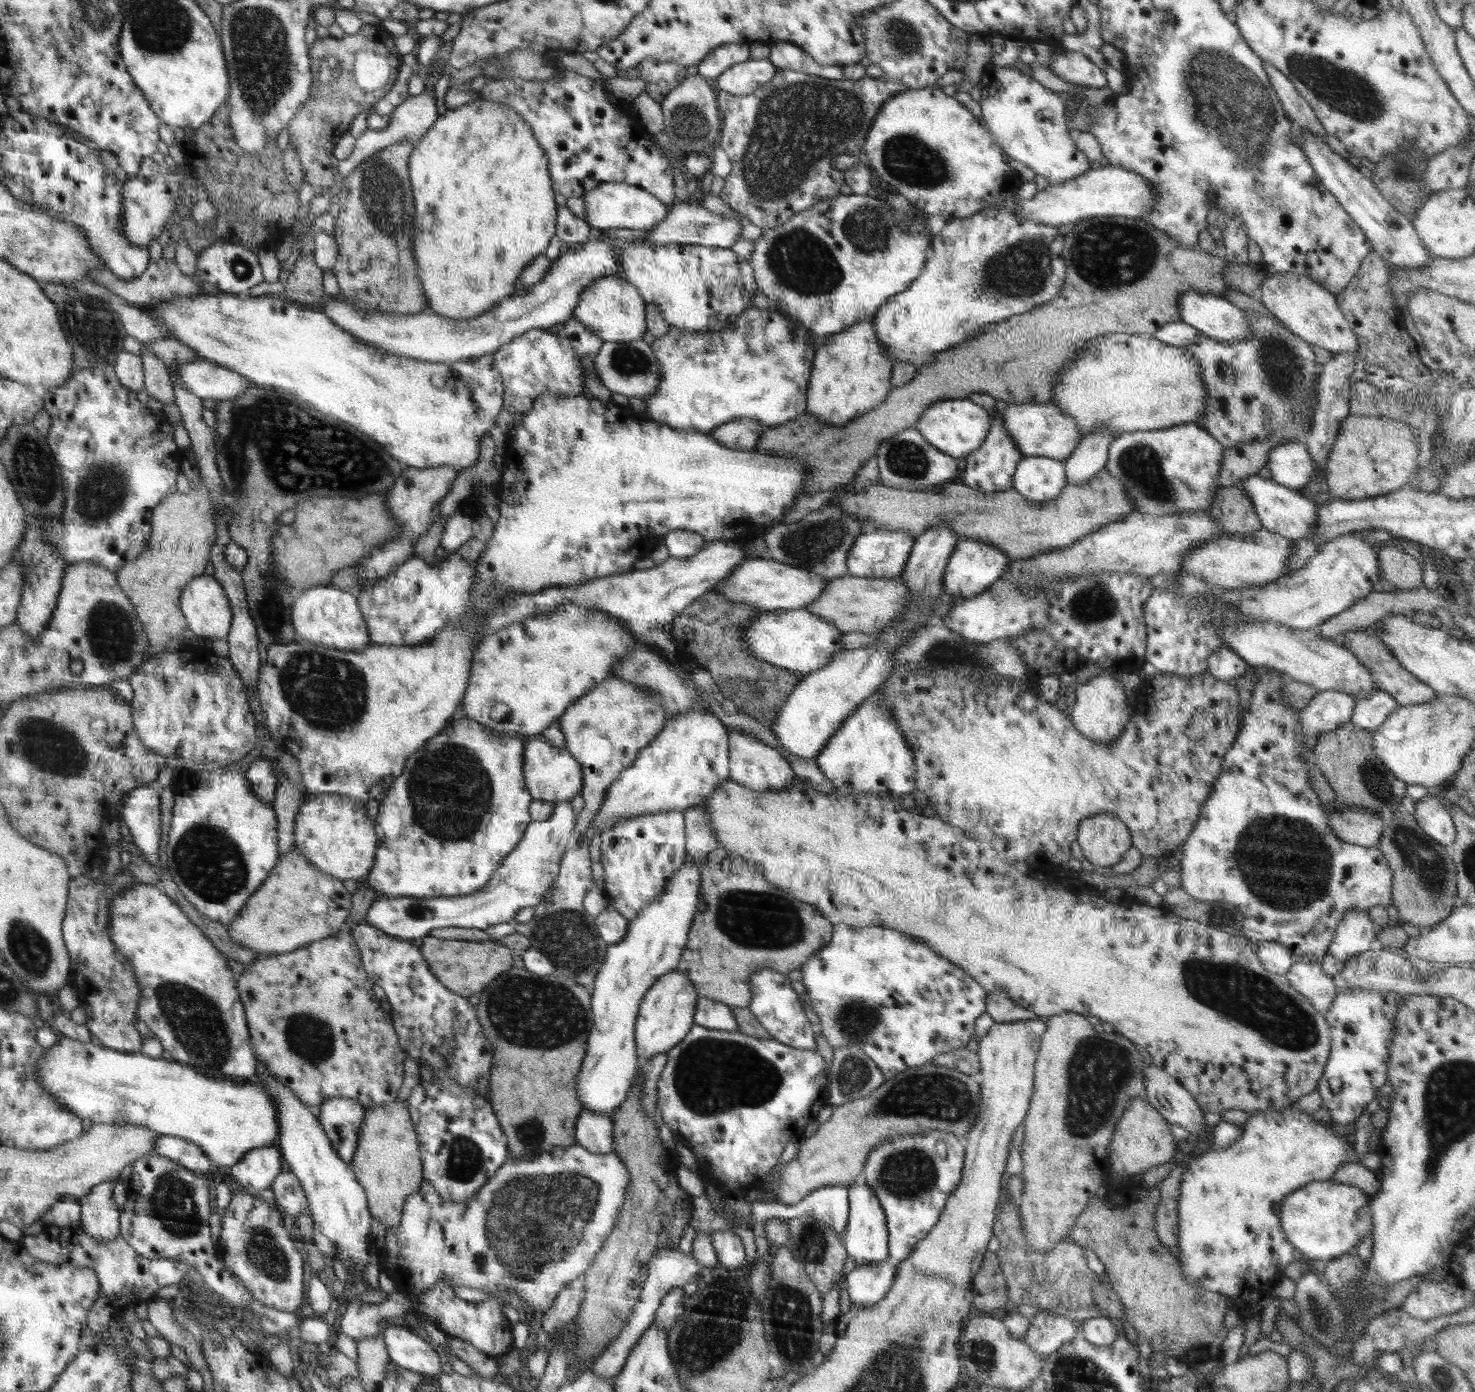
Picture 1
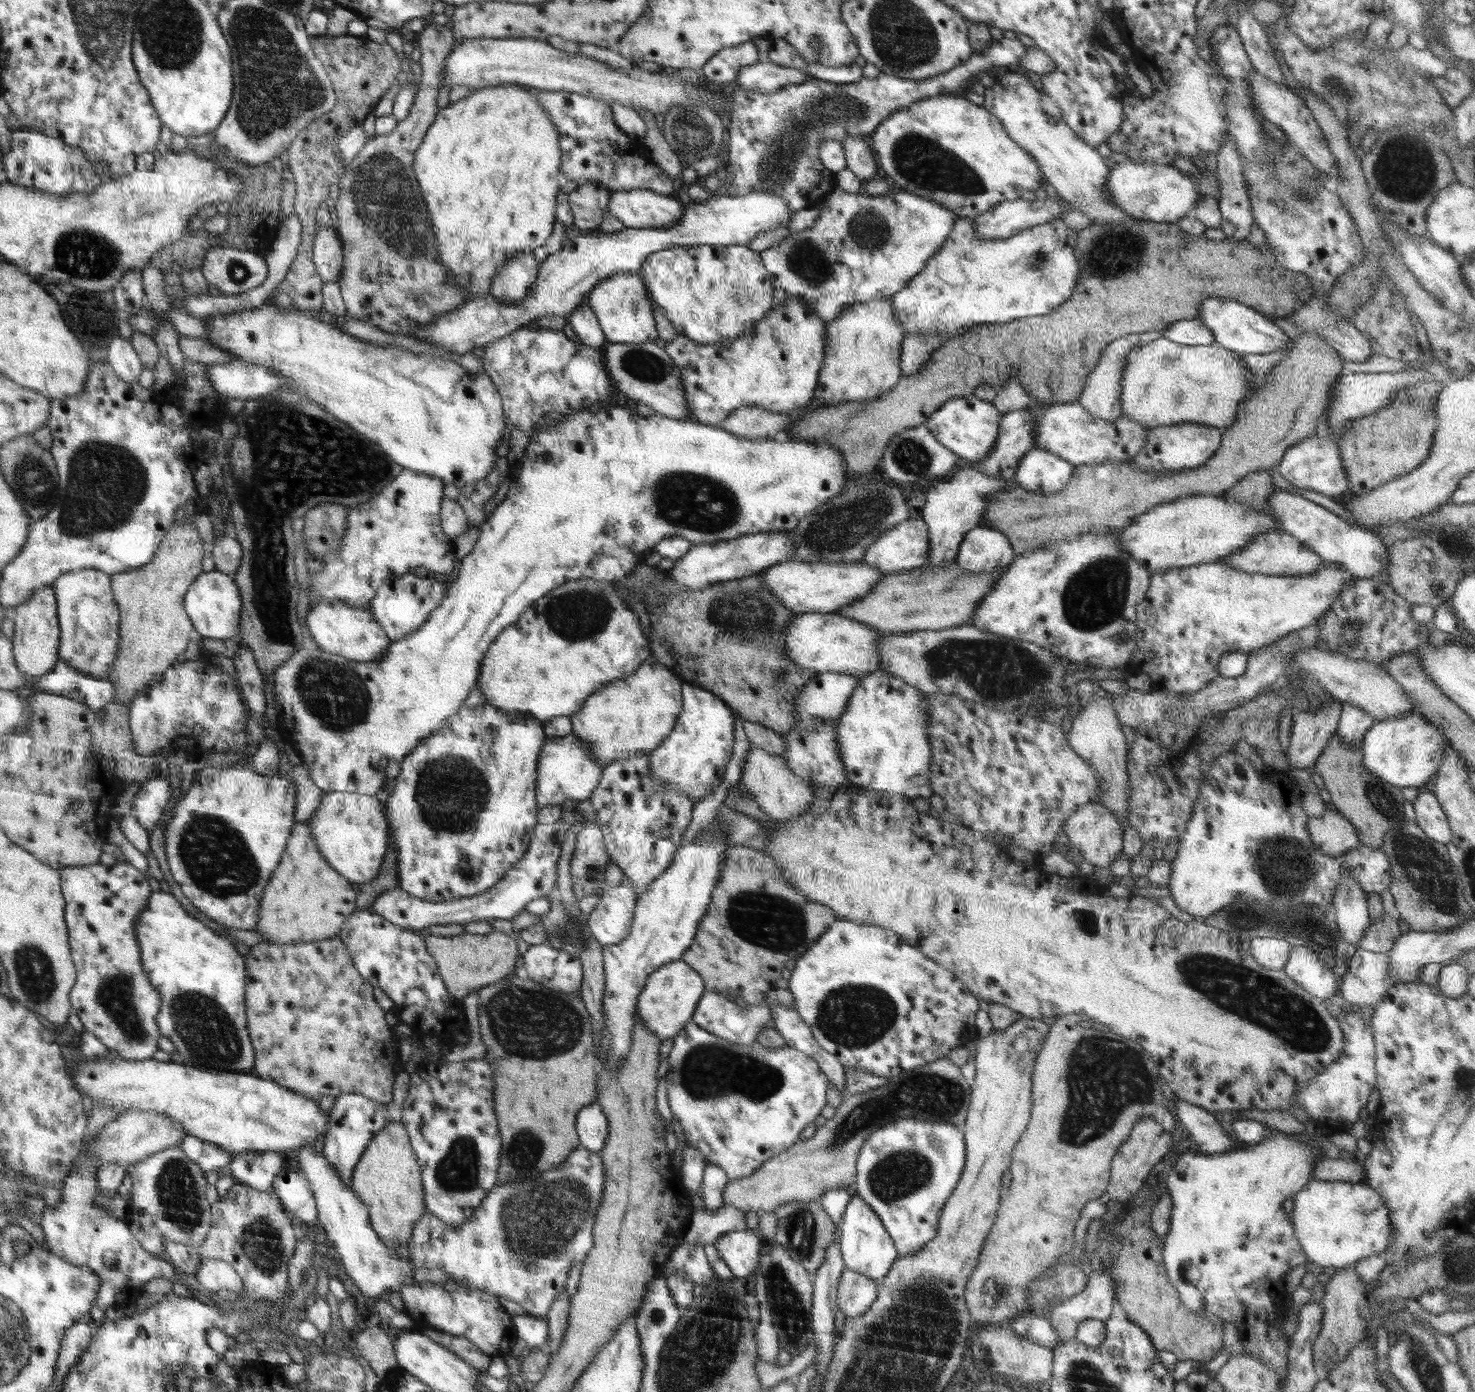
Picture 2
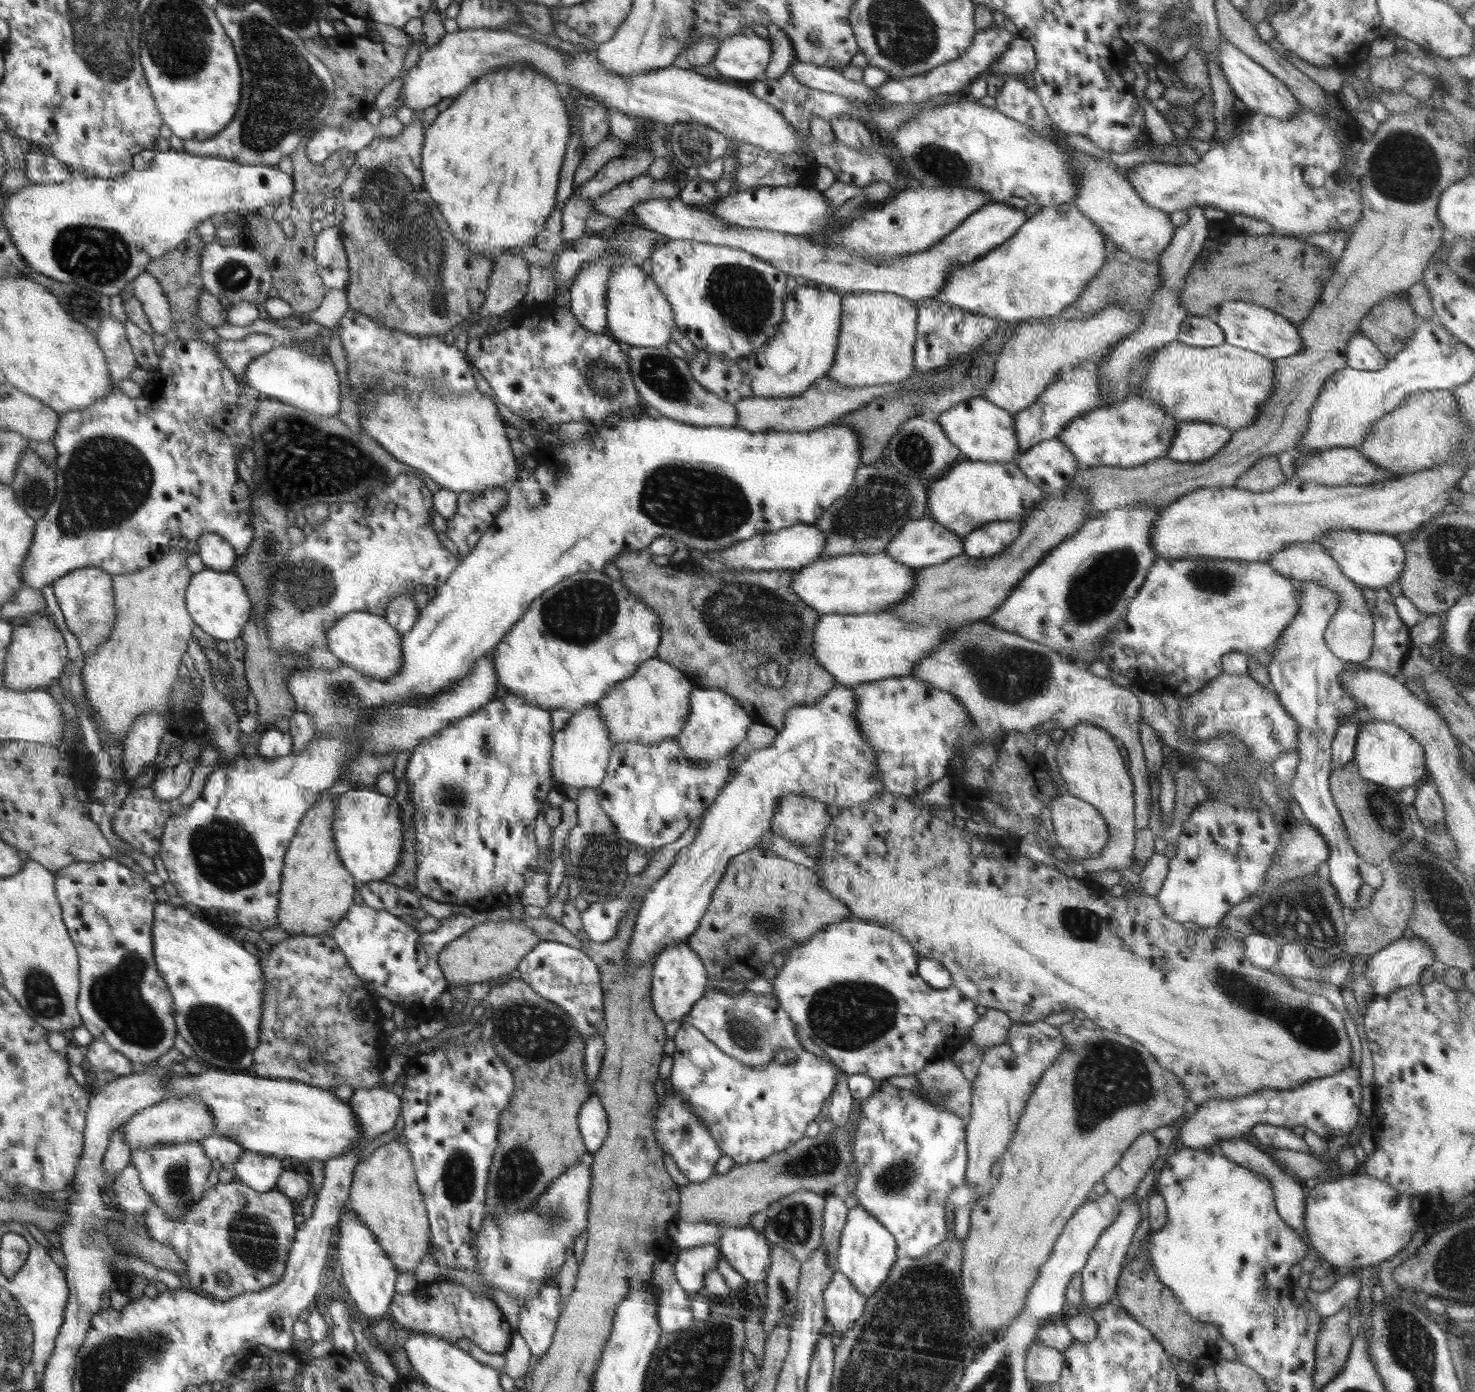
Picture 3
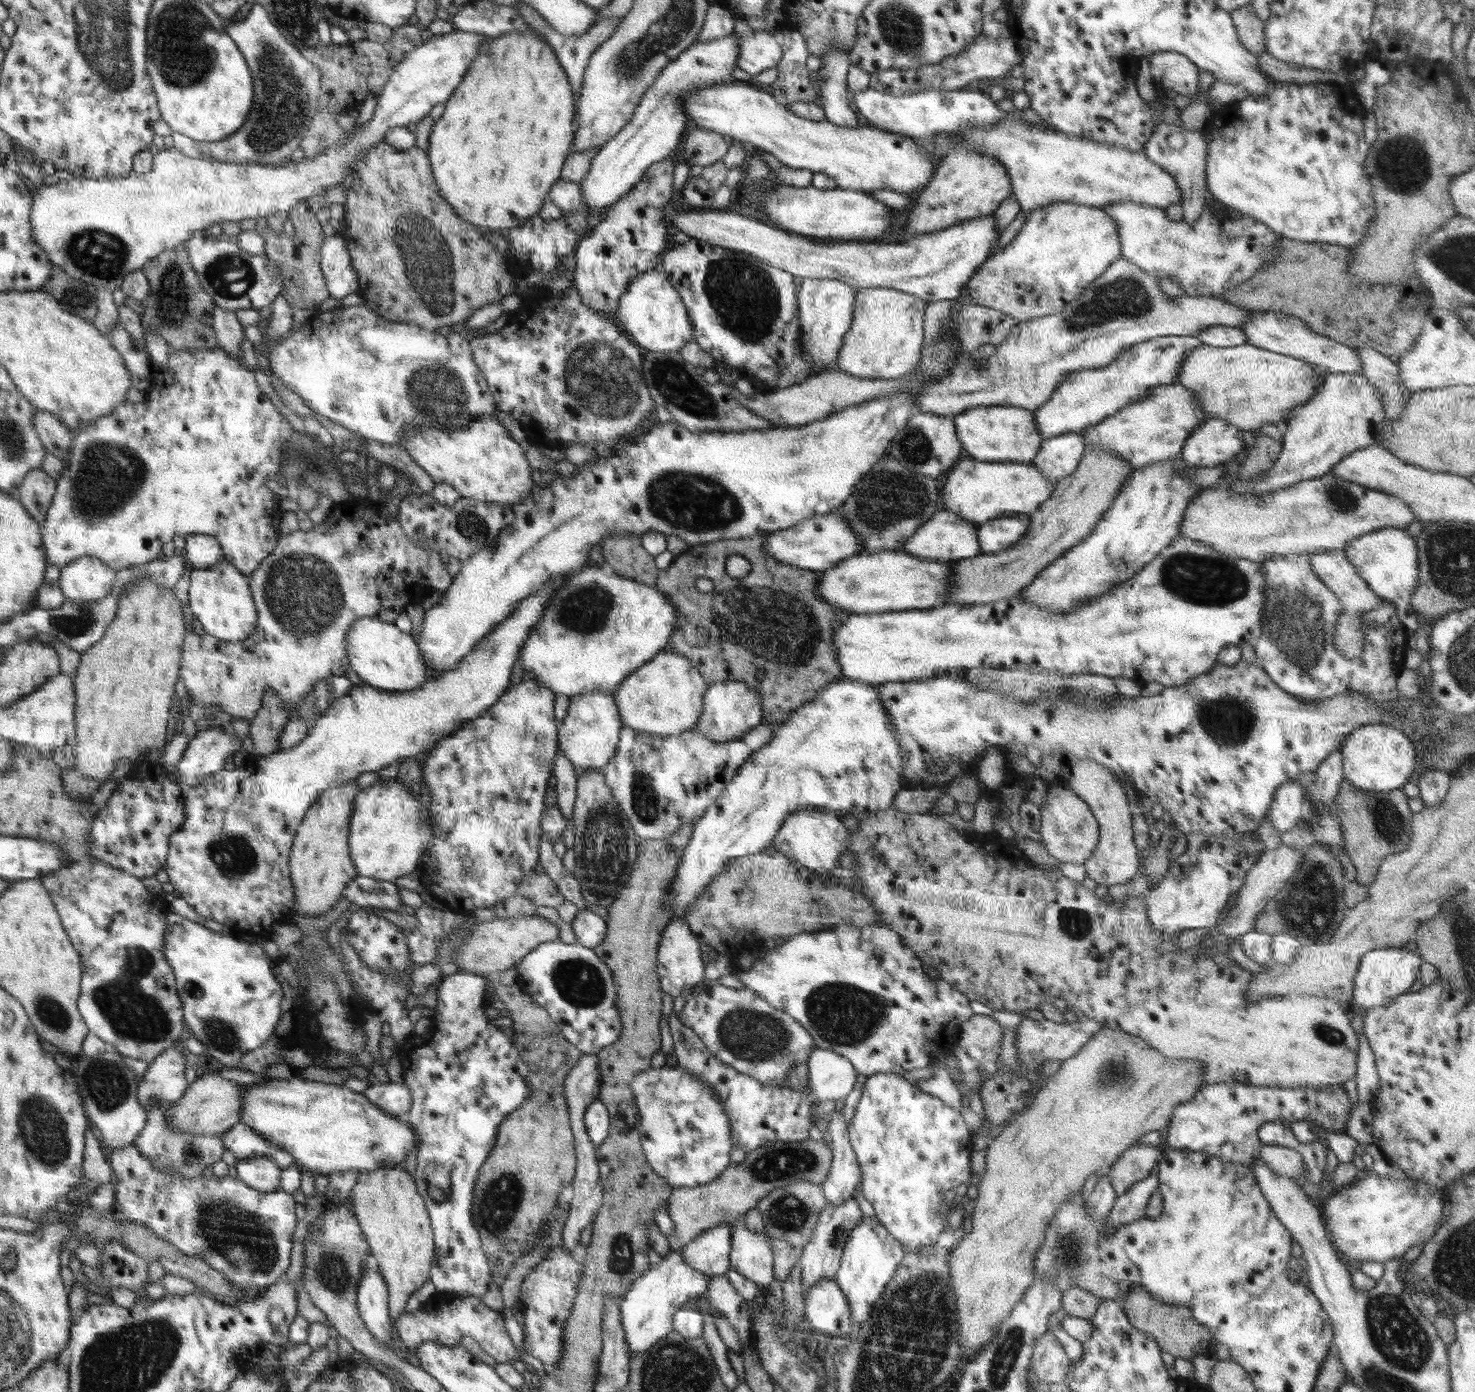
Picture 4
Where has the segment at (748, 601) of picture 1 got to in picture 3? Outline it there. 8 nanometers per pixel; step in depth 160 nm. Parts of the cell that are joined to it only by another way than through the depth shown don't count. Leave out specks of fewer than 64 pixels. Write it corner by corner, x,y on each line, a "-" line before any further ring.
886,552
828,557
797,569
790,588
808,607
822,615
880,613
910,596
915,570
890,558

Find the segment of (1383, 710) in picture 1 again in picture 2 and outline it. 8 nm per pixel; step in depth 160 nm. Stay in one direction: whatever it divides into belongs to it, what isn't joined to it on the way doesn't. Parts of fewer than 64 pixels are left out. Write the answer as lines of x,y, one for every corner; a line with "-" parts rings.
1343,703
1335,735
1349,747
1361,744
1368,729
1375,724
1375,718
1357,706

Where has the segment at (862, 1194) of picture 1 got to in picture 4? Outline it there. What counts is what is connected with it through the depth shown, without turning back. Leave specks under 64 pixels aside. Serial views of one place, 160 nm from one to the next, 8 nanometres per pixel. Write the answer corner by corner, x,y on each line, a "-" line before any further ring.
874,1215
864,1217
862,1222
851,1230
834,1280
841,1286
848,1299
854,1330
862,1320
866,1320
874,1302
880,1298
886,1284
892,1280
904,1255
902,1244
886,1230
886,1227

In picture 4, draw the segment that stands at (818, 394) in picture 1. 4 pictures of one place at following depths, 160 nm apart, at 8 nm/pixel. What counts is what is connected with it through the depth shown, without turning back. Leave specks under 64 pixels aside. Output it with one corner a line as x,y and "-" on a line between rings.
858,288
853,321
837,358
839,370
874,379
897,379
917,369
925,344
924,319
929,301
895,288

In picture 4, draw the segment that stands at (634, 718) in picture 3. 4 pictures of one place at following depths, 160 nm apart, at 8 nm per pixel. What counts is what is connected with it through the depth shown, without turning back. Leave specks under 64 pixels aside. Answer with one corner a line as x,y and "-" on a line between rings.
662,650
655,659
642,664
633,675
626,678
613,692
613,697
620,710
623,726
666,737
690,731
697,726
704,712
704,696
709,685
684,656

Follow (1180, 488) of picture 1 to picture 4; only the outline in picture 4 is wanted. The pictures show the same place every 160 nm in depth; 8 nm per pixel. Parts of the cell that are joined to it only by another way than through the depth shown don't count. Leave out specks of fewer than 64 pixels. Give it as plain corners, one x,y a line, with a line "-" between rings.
1206,419
1187,436
1180,457
1196,467
1224,465
1249,443
1250,435
1227,420

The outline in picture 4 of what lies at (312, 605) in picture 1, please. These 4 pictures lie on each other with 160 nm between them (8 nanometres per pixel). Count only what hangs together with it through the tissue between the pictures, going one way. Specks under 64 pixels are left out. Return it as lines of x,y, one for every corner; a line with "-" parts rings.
362,618
350,628
345,641
345,649
349,656
350,668
363,680
363,684
378,687
387,691
409,691
421,687
426,680
426,662
422,652
410,633
401,632
393,622
385,622
378,618

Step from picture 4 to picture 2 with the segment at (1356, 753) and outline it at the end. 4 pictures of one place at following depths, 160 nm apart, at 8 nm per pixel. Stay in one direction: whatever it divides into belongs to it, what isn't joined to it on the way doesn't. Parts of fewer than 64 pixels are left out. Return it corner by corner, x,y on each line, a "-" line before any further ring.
1416,713
1398,718
1376,720
1361,742
1365,767
1380,779
1395,787
1415,786
1421,789
1430,786
1439,769
1443,752
1448,745
1444,733

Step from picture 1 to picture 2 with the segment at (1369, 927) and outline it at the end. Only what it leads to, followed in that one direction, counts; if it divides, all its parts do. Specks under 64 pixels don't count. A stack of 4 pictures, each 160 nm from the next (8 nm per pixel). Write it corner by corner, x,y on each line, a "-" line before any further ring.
1342,871
1337,891
1334,893
1335,921
1342,938
1358,948
1360,939
1368,930
1369,910
1367,907
1367,893
1350,877
1350,871

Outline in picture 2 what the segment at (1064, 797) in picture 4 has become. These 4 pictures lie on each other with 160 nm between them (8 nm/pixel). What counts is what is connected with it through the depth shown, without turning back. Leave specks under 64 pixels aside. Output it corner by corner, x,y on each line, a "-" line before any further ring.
1098,803
1079,806
1063,824
1063,832
1067,834
1071,844
1080,850
1088,863
1098,867
1108,867
1116,860
1116,856
1123,852
1124,830
1118,817

